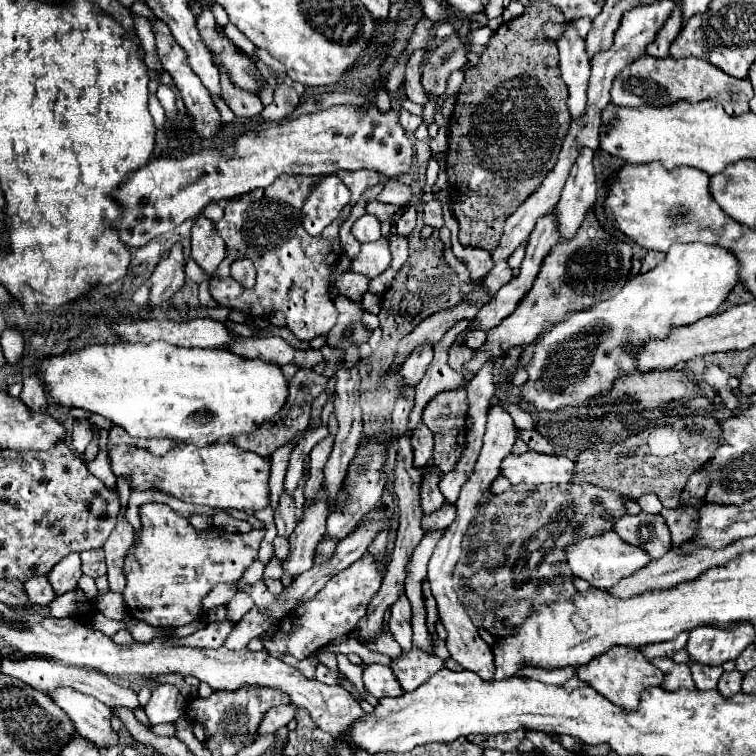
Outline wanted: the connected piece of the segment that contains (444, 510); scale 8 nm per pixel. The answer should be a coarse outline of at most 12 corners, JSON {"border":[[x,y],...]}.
{"border":[[443,505],[423,515],[423,533],[447,529],[455,519],[455,507]]}

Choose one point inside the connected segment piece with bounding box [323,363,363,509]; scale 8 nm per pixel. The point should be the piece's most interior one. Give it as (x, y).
(347, 409)

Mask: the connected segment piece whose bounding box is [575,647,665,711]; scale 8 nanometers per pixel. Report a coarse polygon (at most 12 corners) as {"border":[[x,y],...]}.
{"border":[[613,647],[575,671],[623,709],[661,685],[641,651]]}

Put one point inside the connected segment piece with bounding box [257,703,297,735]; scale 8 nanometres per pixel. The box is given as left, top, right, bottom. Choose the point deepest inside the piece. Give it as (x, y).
(278, 717)

